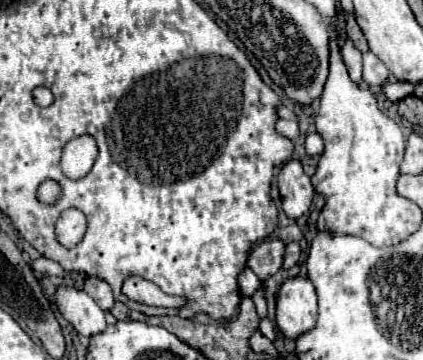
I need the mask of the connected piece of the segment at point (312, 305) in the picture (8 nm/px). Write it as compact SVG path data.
M297 276L281 284L275 322L281 334L293 340L315 328L317 294L309 278Z

